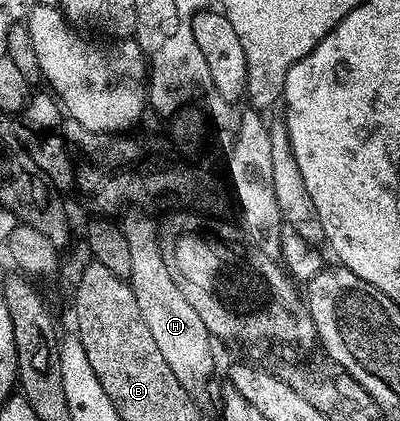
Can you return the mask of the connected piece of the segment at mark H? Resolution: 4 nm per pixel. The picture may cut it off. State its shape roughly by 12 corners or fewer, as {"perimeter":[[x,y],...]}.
{"perimeter":[[129,214],[129,287],[175,380],[213,374],[215,339],[175,288],[156,221]]}

